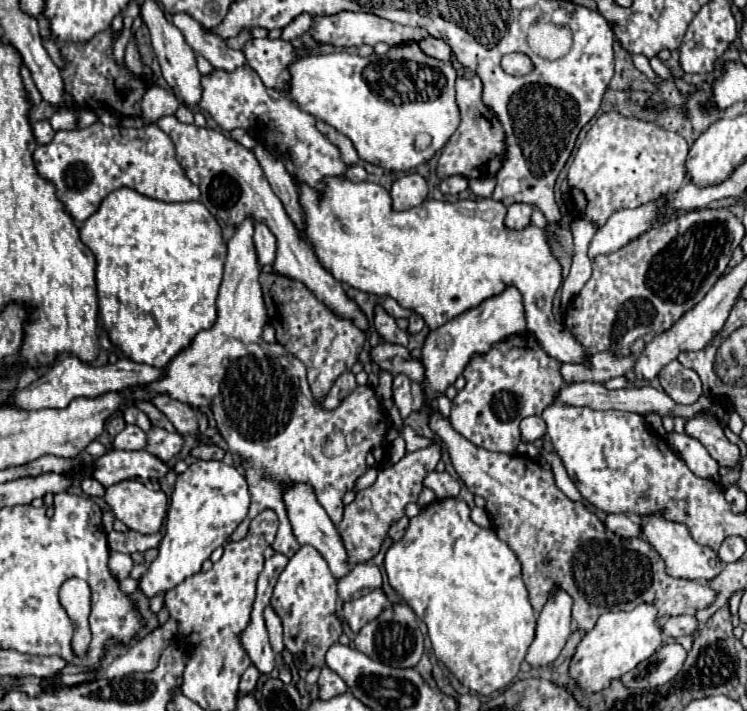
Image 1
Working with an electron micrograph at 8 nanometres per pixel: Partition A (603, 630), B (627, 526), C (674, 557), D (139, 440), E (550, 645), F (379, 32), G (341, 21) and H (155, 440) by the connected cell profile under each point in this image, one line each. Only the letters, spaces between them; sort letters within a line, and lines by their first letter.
A
B
C
D
E
F G
H

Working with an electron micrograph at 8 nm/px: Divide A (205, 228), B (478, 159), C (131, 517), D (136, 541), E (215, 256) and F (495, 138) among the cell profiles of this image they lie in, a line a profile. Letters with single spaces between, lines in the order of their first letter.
A E
B F
C
D

